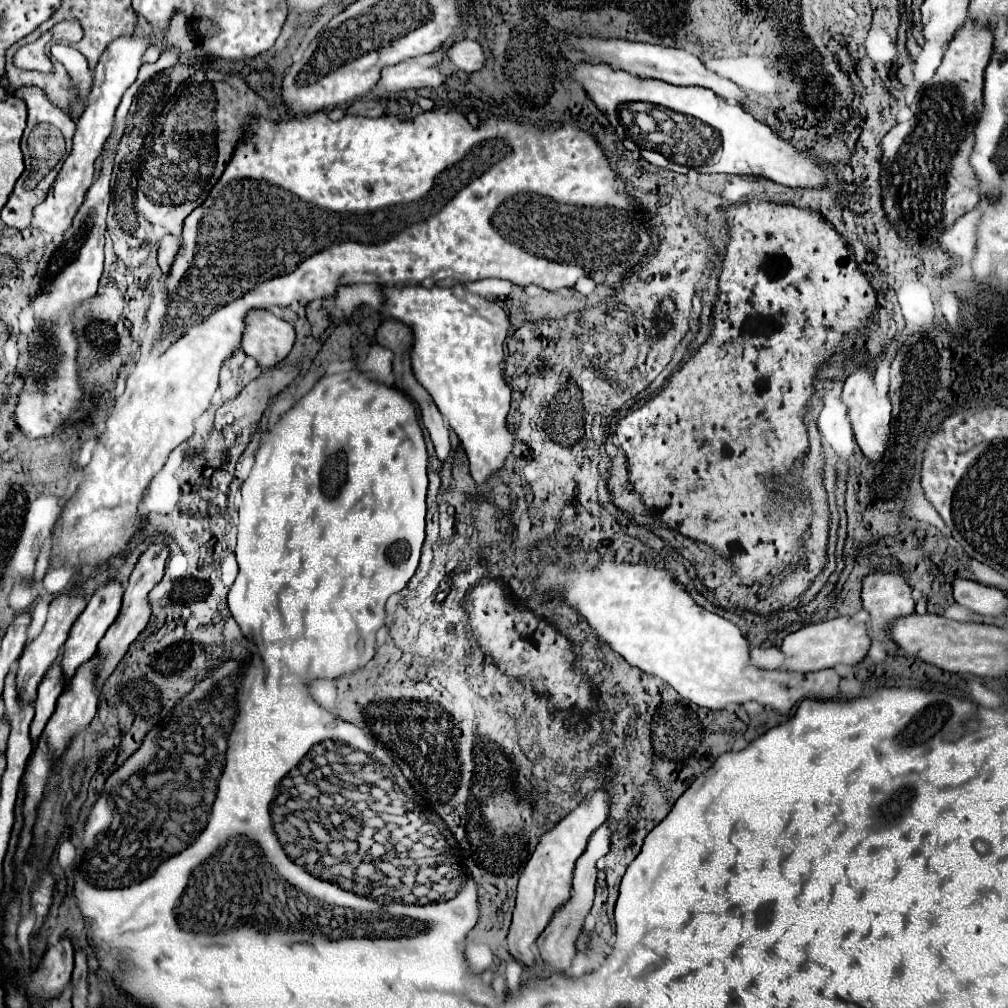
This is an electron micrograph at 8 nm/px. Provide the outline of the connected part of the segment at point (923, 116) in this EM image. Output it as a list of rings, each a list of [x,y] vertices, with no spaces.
[[[971,18],[957,30],[953,44],[943,56],[941,66],[937,68],[931,84],[919,94],[919,100],[909,106],[913,112],[913,124],[897,124],[881,140],[883,158],[881,158],[881,200],[887,222],[893,226],[897,236],[905,244],[919,252],[937,242],[941,232],[949,228],[959,216],[973,210],[977,204],[977,180],[969,166],[969,154],[973,148],[973,128],[977,112],[983,106],[983,78],[985,68],[991,60],[993,32],[989,26],[977,26]]]

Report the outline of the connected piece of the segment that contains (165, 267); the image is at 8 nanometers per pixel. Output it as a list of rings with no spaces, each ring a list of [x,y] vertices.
[[[165,236],[161,240],[157,252],[158,264],[161,266],[163,274],[167,274],[175,256],[177,256],[177,252],[179,252],[179,238],[177,236]]]

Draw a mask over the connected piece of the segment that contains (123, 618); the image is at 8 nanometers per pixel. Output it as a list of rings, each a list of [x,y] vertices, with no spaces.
[[[153,544],[145,554],[141,554],[131,578],[129,578],[129,584],[127,584],[127,590],[123,594],[123,606],[121,606],[121,612],[117,616],[117,620],[111,624],[109,632],[105,634],[105,640],[101,640],[99,644],[99,650],[97,650],[97,670],[95,670],[95,680],[99,684],[103,684],[111,672],[117,668],[117,664],[121,662],[121,658],[125,656],[129,644],[139,636],[139,632],[147,626],[149,622],[149,616],[151,616],[151,608],[149,604],[145,602],[147,594],[153,590],[153,586],[163,578],[163,570],[165,570],[165,562],[169,558],[169,548],[165,544]]]

